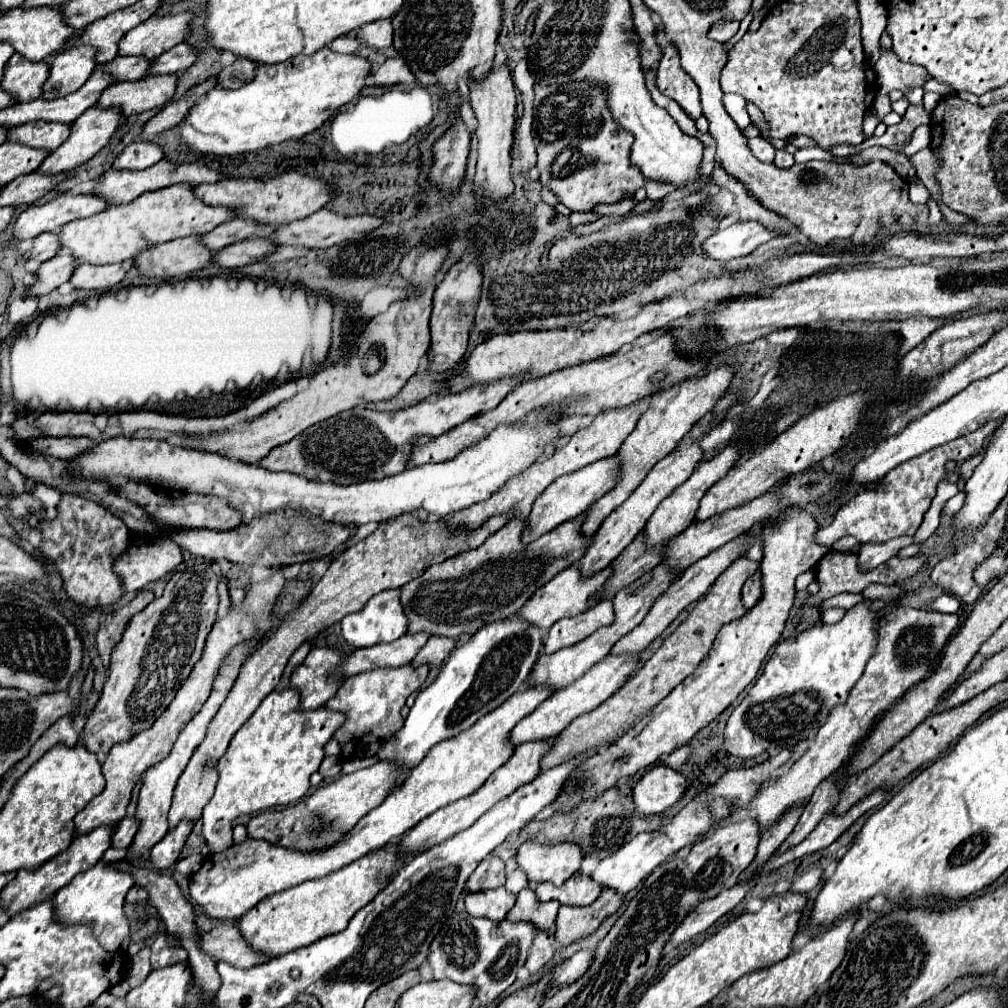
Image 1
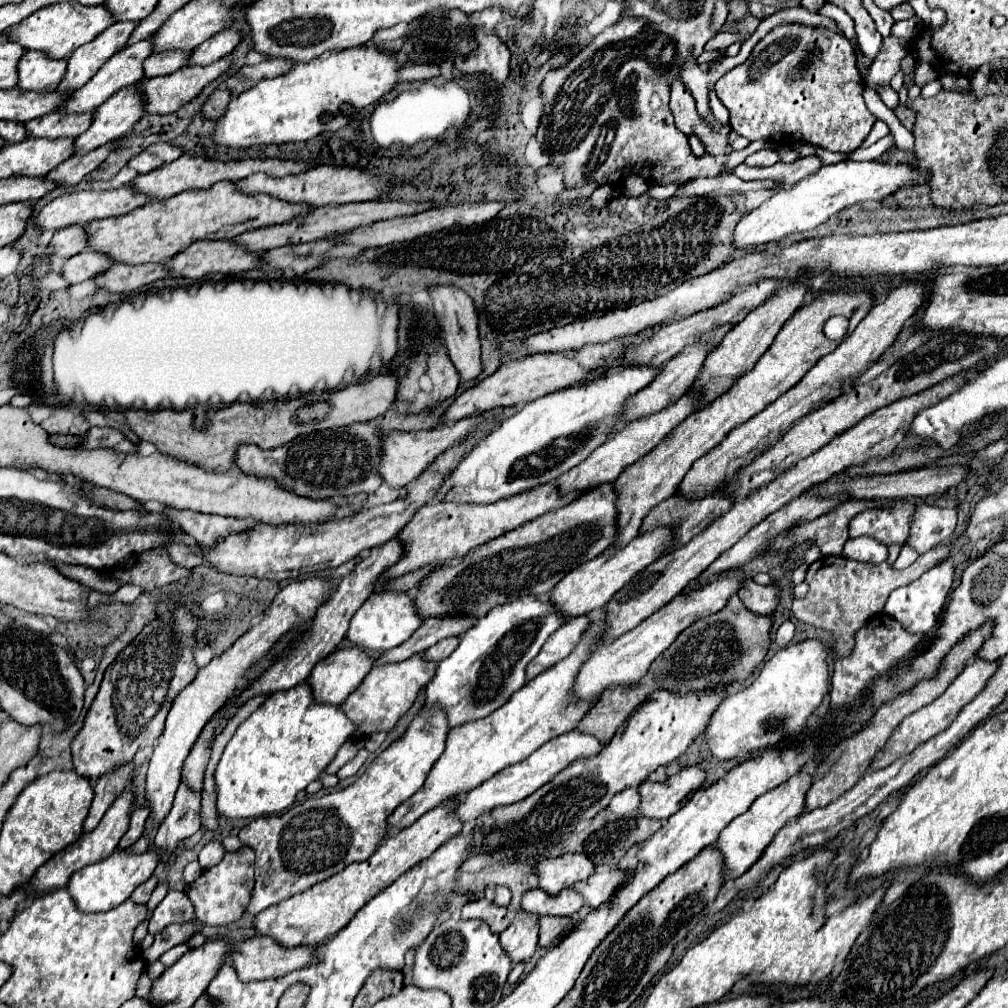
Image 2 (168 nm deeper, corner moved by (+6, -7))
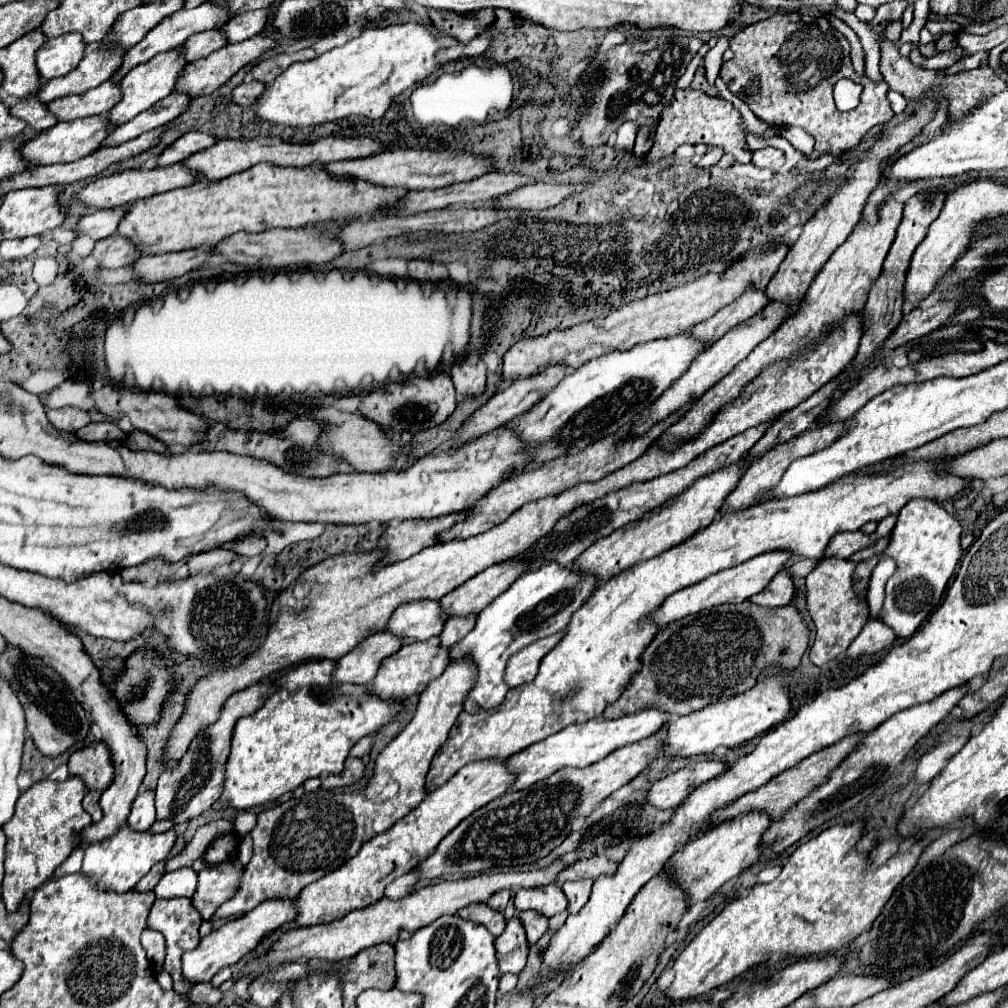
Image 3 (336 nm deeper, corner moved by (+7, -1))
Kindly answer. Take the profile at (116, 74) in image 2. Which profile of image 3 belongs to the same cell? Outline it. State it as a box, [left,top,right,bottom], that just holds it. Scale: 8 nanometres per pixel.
[110,2,228,84]

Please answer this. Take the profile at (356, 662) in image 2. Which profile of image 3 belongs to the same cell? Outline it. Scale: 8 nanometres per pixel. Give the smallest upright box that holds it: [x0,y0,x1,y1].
[332,632,402,684]

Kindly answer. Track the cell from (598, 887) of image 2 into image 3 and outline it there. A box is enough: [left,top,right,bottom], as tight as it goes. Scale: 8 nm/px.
[562,880,592,914]

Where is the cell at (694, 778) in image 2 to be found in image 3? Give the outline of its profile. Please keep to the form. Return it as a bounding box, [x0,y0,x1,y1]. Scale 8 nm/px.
[648,762,726,810]

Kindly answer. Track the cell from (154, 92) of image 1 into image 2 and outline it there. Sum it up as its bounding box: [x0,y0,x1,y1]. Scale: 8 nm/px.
[141,58,233,114]

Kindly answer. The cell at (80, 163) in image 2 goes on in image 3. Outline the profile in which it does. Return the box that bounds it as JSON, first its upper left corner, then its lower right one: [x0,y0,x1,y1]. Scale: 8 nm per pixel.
[100,94,190,148]

